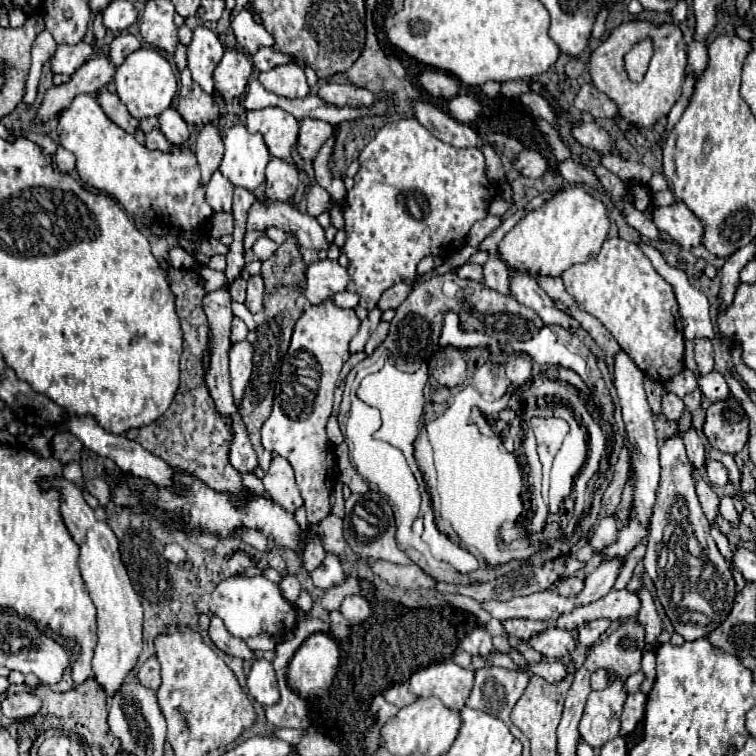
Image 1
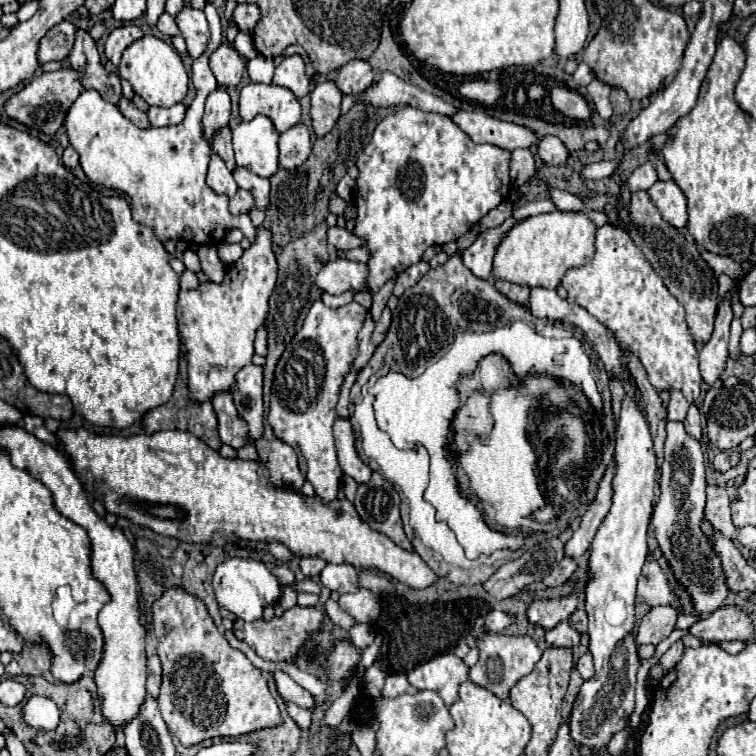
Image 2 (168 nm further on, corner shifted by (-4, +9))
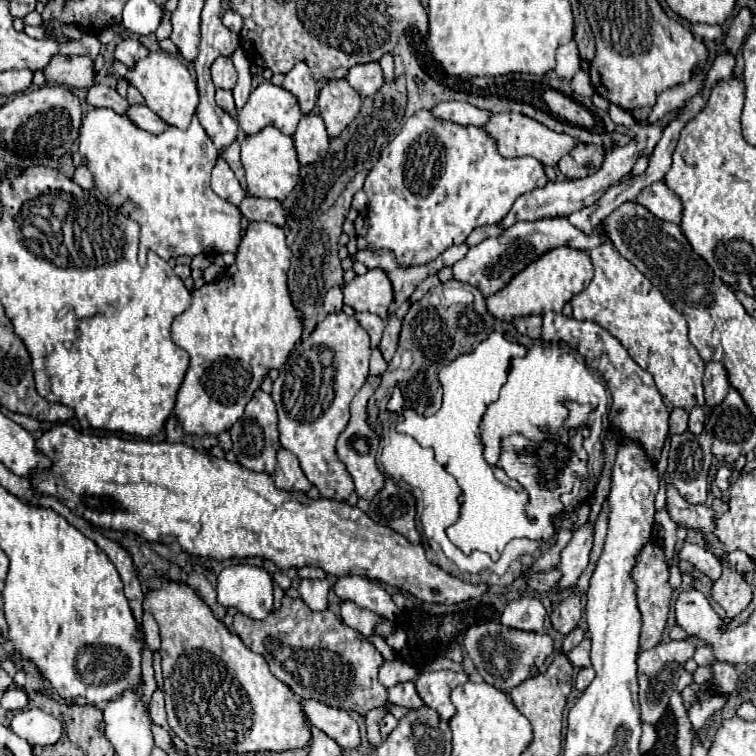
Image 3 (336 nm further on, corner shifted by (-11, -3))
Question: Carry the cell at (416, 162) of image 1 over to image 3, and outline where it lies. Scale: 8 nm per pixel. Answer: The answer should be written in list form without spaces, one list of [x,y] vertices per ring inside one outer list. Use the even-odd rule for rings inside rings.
[[[427,110],[415,112],[399,130],[399,134],[383,148],[377,164],[365,178],[365,194],[369,196],[369,232],[367,248],[387,248],[395,254],[401,268],[429,264],[455,244],[463,244],[471,230],[487,224],[499,224],[511,210],[513,202],[535,188],[547,184],[543,164],[535,158],[503,158],[491,136],[477,126],[459,126],[437,120]]]

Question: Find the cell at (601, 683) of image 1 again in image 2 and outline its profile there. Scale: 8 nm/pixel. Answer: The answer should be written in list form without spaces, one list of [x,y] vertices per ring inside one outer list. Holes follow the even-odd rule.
[[[582,654],[580,658],[578,658],[578,662],[576,662],[576,668],[578,668],[578,672],[580,672],[580,676],[584,678],[584,680],[588,680],[588,678],[592,678],[592,672],[594,672],[594,664],[592,664],[592,654]]]

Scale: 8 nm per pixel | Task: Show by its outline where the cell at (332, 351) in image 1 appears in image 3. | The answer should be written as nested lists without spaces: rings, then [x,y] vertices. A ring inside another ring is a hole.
[[[345,312],[327,314],[287,358],[279,378],[273,382],[271,396],[279,414],[279,442],[299,458],[307,480],[329,500],[345,502],[353,492],[351,476],[347,482],[345,464],[335,454],[335,442],[347,426],[353,396],[369,376],[369,358],[369,336],[361,324]]]

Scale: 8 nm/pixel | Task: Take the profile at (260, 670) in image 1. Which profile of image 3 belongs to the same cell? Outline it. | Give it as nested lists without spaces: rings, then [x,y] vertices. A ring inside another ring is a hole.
[[[301,700],[301,704],[309,724],[331,736],[339,746],[351,750],[359,744],[357,722],[345,710],[331,708],[319,700]]]

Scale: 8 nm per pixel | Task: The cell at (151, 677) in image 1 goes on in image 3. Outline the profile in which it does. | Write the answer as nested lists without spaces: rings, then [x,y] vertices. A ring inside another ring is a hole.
[[[159,688],[151,696],[149,712],[151,712],[151,718],[153,718],[155,724],[159,724],[159,726],[167,724],[167,720],[165,720],[165,704],[163,704],[163,692]]]

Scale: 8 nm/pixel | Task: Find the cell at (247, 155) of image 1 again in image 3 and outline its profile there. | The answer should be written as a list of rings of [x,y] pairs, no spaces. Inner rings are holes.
[[[265,126],[261,132],[247,136],[241,142],[241,162],[245,168],[249,196],[285,200],[299,180],[299,162],[293,148],[293,138],[285,136],[275,126]]]

